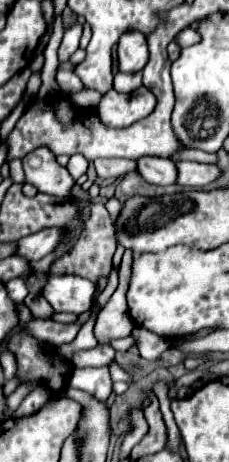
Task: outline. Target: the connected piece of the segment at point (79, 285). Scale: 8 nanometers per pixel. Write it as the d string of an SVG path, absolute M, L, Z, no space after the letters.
M48 273L42 297L54 307L56 313L82 315L90 311L96 285L80 275L52 275Z

